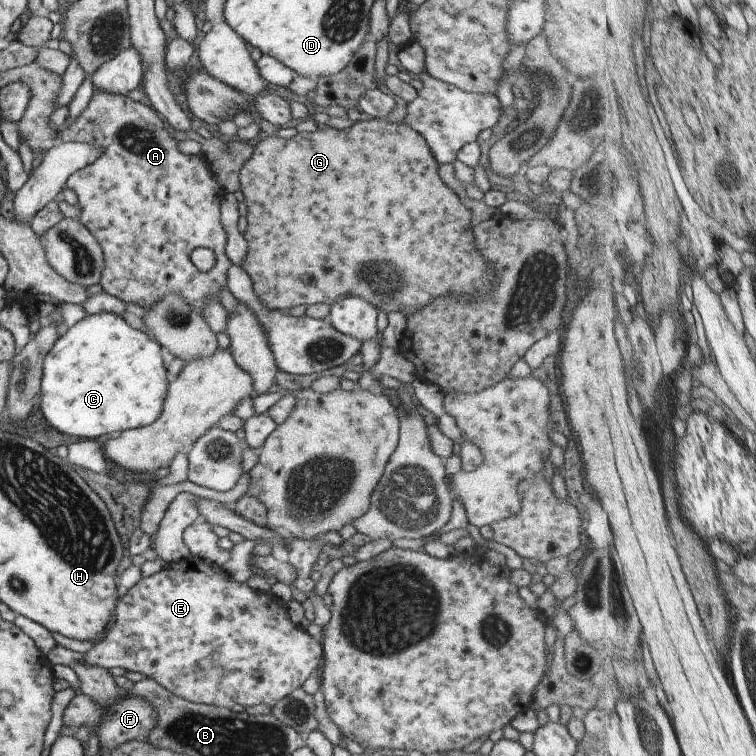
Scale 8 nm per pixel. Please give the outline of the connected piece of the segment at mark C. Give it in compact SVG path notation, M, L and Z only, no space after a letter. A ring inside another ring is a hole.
M100 312L86 315L57 337L42 362L39 410L58 432L81 439L123 432L152 423L161 414L168 387L159 353L160 344L148 333L131 328L123 317Z

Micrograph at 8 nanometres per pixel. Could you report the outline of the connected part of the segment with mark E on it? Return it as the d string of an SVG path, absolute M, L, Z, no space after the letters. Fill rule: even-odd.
M189 555L186 559L175 561L167 564L163 569L159 570L148 577L141 577L137 584L133 584L123 596L117 597L114 604L115 620L109 632L105 634L105 638L101 642L94 644L94 647L85 652L81 656L81 662L85 666L99 666L99 668L123 668L123 670L131 672L139 672L145 674L153 681L157 681L161 686L165 687L169 692L175 694L179 698L191 701L193 703L201 703L204 705L213 705L230 709L231 706L255 706L255 704L265 704L265 706L273 706L275 702L279 702L281 698L289 696L293 690L299 688L306 678L312 676L315 668L320 665L321 645L311 638L307 631L299 630L293 626L293 622L289 620L285 605L281 601L273 598L269 594L253 591L247 587L245 583L240 584L231 580L231 577L214 565L203 562L203 559Z

